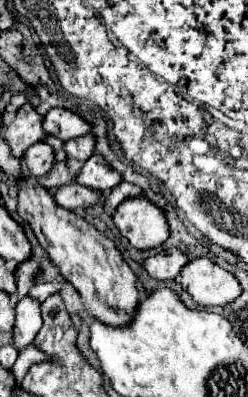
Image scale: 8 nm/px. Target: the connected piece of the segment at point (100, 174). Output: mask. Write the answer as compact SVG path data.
M93 154L85 162L85 166L81 168L81 172L77 176L77 182L81 186L93 188L93 190L101 190L101 192L113 190L121 180L123 180L121 174L115 168L111 168L101 154Z

